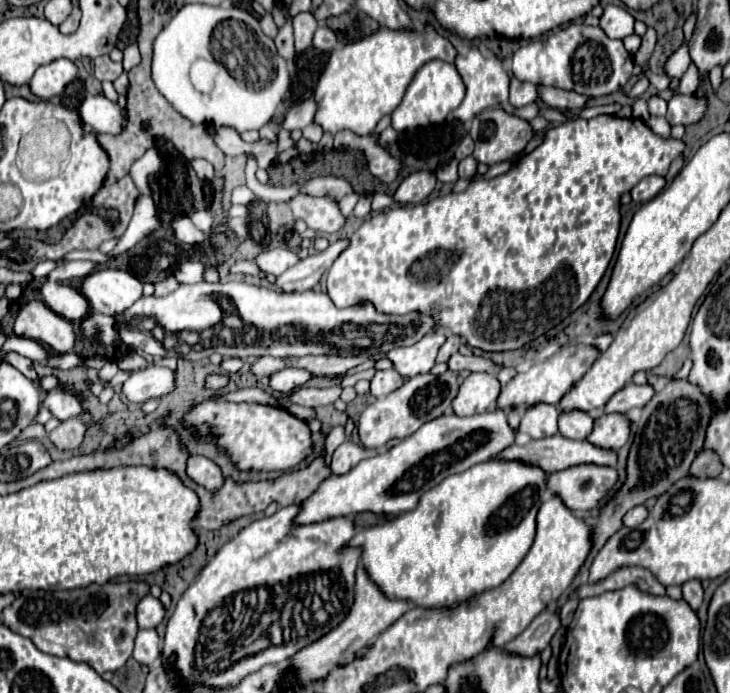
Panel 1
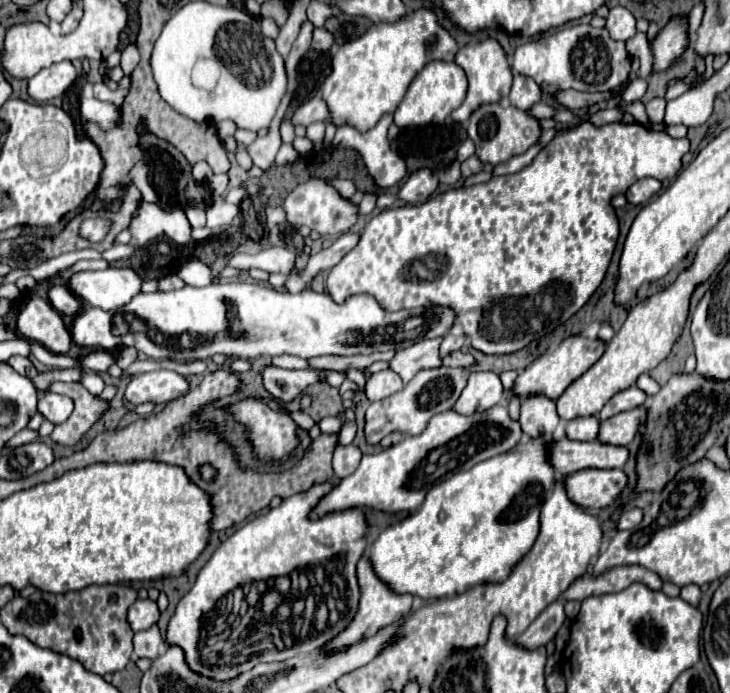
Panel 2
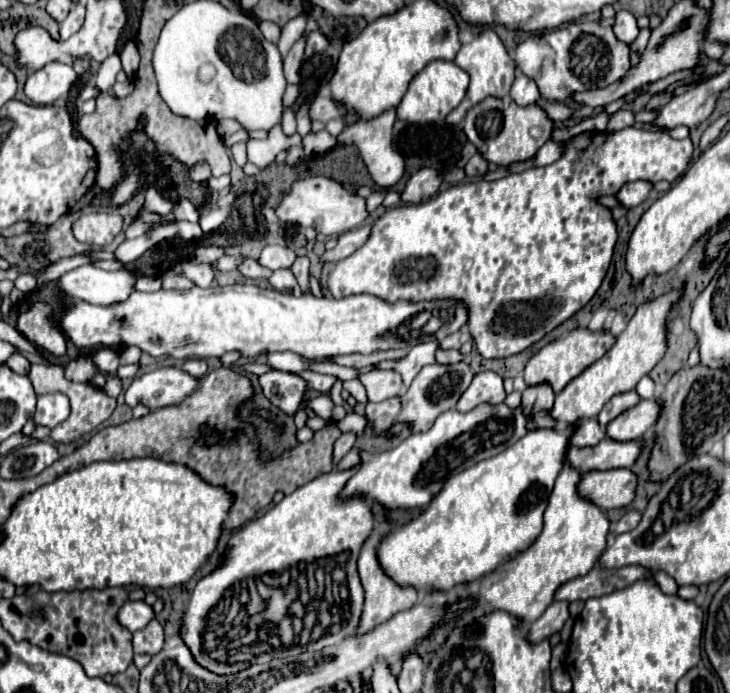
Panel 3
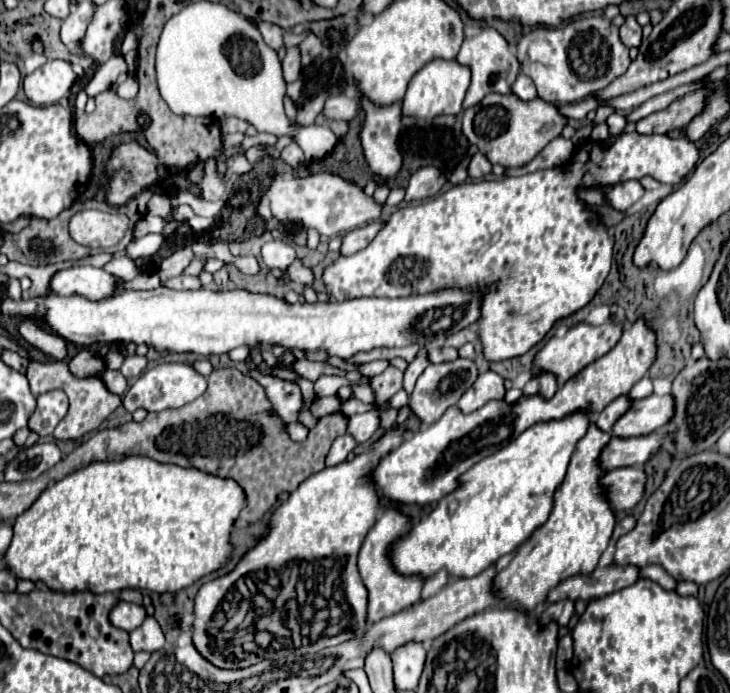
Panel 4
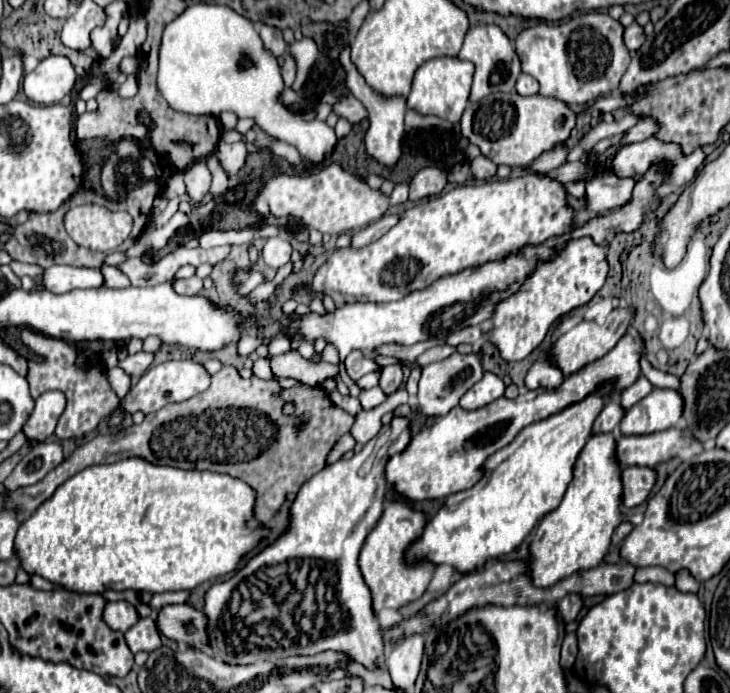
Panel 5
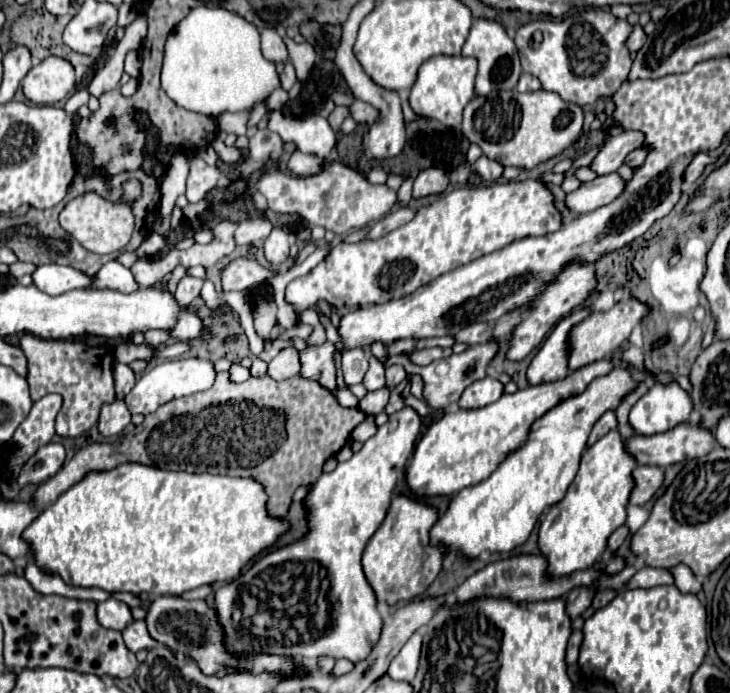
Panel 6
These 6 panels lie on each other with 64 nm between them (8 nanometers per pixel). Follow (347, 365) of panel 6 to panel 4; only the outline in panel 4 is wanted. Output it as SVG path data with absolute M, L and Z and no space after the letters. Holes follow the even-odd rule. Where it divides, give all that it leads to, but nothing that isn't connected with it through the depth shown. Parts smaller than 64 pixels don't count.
M366 362L366 364L358 364L358 372L360 372L360 376L376 376L386 366L388 366L388 362Z

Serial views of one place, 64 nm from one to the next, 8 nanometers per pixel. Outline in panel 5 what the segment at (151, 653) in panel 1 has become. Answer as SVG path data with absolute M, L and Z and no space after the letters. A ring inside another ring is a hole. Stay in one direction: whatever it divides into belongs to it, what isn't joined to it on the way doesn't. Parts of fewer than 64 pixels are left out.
M140 618L128 632L124 632L124 636L126 636L126 644L130 646L132 652L138 652L138 650L152 652L162 646L162 638L156 632L152 618Z

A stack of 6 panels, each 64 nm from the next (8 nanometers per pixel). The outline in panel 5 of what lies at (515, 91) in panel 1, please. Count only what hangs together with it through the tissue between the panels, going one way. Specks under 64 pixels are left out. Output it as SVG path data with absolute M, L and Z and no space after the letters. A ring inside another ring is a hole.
M522 74L516 82L516 92L522 94L522 96L532 96L532 94L538 94L538 84L536 84L536 78L528 76L528 74Z

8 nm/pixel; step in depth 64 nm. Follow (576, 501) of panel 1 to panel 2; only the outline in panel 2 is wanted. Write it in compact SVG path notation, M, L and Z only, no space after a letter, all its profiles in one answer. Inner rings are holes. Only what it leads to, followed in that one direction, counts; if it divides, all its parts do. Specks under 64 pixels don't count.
M588 468L566 476L566 490L572 502L582 508L606 508L626 490L628 476L622 470Z

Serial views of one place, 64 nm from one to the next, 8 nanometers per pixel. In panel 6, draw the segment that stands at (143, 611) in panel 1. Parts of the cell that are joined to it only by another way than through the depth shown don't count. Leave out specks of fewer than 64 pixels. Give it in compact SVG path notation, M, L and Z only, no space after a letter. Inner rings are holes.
M114 598L106 602L98 602L96 616L104 628L112 628L112 630L124 630L132 622L130 608L124 602L118 602Z

